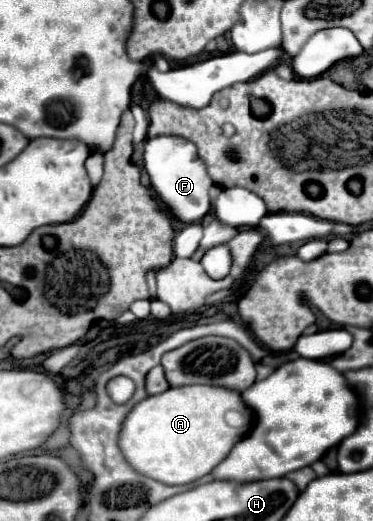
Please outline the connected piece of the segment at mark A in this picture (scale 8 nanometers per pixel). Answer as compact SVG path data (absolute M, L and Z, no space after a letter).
M221 386L169 388L163 394L145 398L131 410L121 430L121 450L125 450L125 458L129 458L131 466L137 468L137 472L141 474L173 486L189 484L209 474L221 460L225 460L231 448L249 434L251 426L253 412L243 402L239 390L229 390Z

